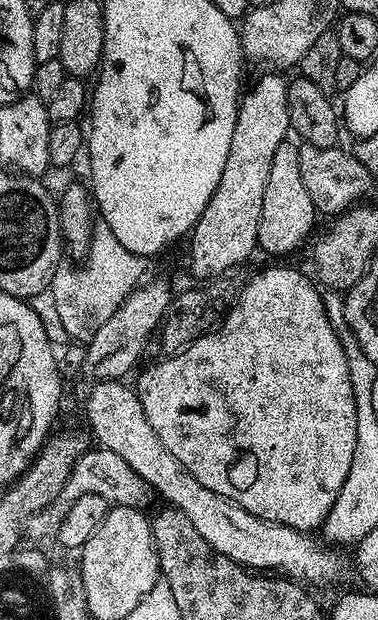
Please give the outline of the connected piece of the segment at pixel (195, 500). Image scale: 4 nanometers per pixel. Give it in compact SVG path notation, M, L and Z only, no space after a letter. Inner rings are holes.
M103 380L92 385L89 401L85 404L85 416L89 419L92 439L107 450L112 450L139 474L154 493L162 496L171 508L183 510L191 526L199 530L200 536L219 554L227 554L243 568L264 570L269 574L284 574L294 582L305 586L329 584L341 572L341 560L332 547L317 544L316 535L287 528L270 520L261 520L255 514L243 510L235 502L207 490L203 482L196 480L190 472L159 442L159 434L151 430L147 414L139 402L136 391L121 380Z

